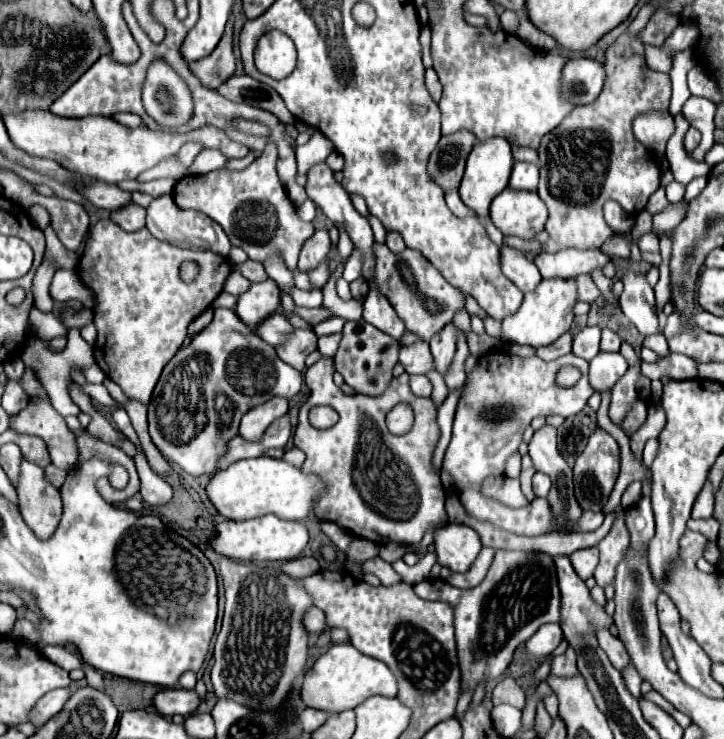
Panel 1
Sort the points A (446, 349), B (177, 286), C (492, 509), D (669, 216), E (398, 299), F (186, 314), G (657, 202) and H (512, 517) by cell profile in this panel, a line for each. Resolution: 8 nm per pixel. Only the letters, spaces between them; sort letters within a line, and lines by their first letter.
A
B F
C H
D
E
G

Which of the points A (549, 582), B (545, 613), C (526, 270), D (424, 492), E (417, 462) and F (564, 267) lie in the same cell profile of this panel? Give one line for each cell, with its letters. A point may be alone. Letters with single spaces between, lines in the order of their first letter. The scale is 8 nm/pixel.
A B
C
D E
F

